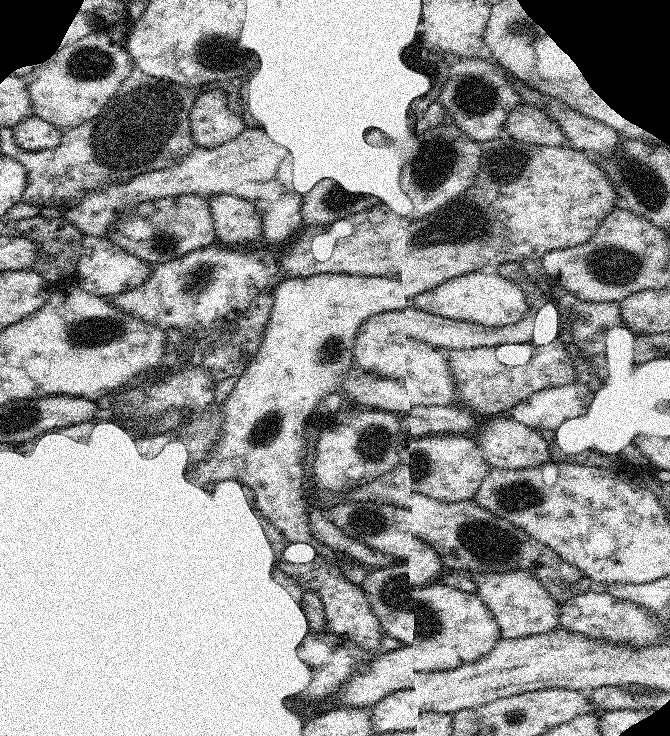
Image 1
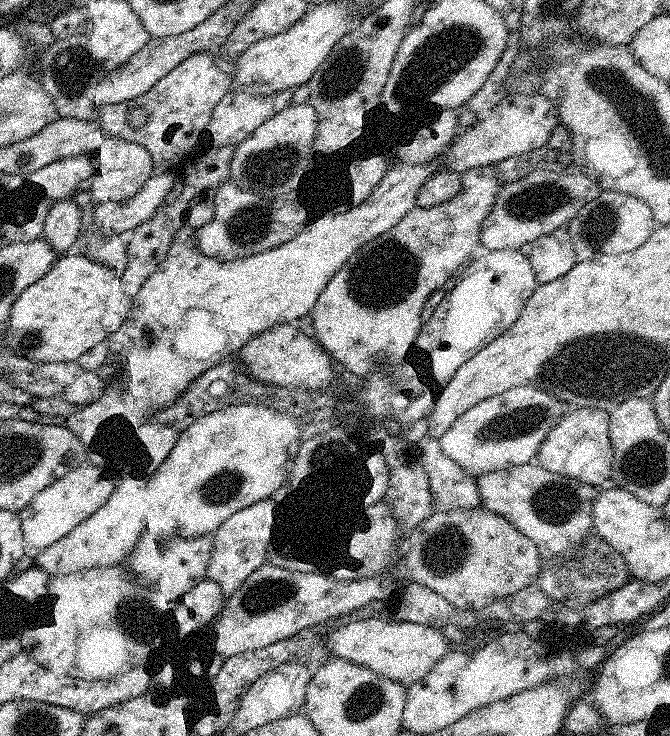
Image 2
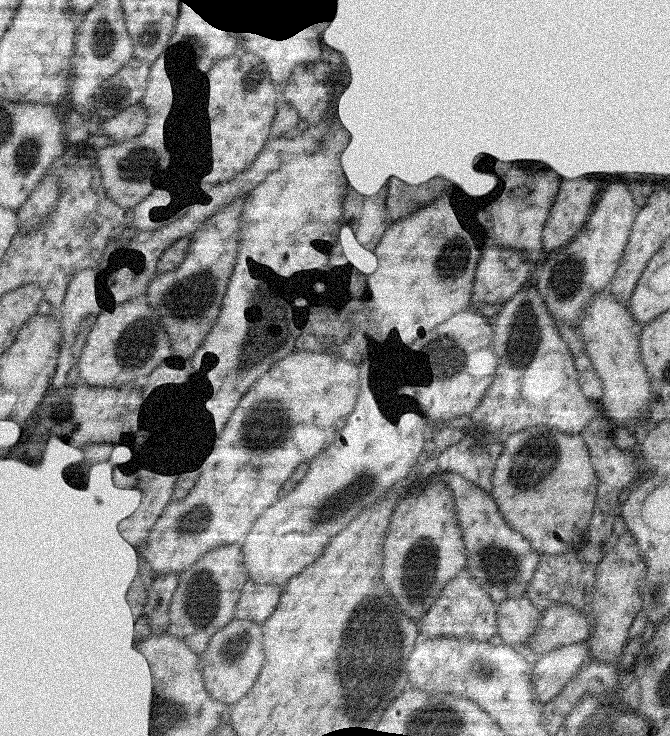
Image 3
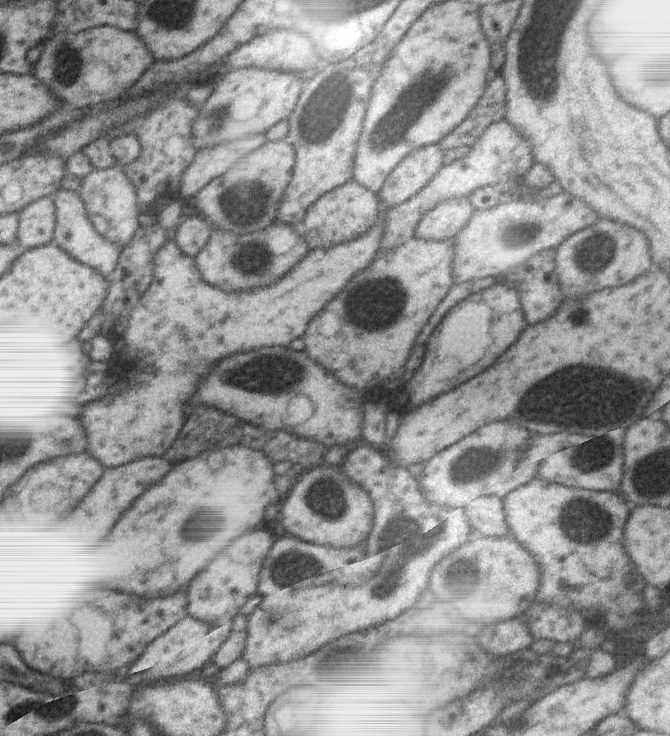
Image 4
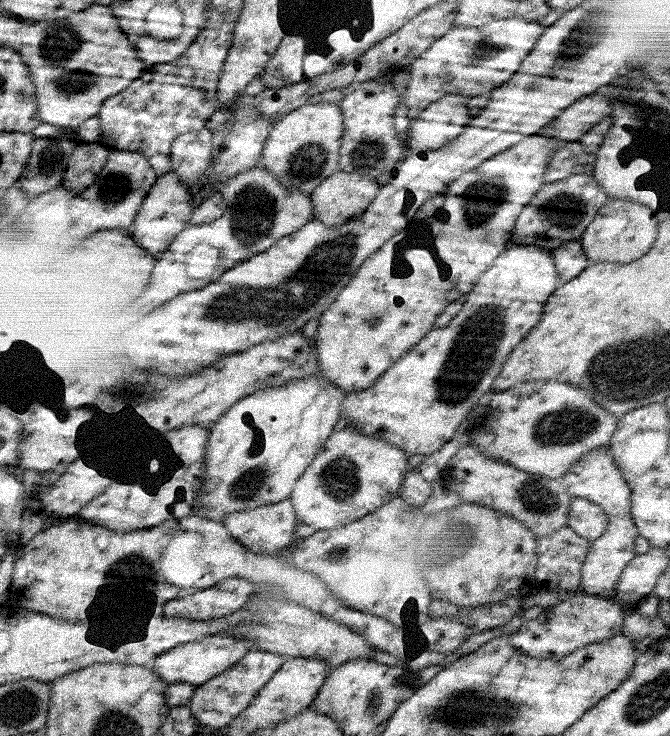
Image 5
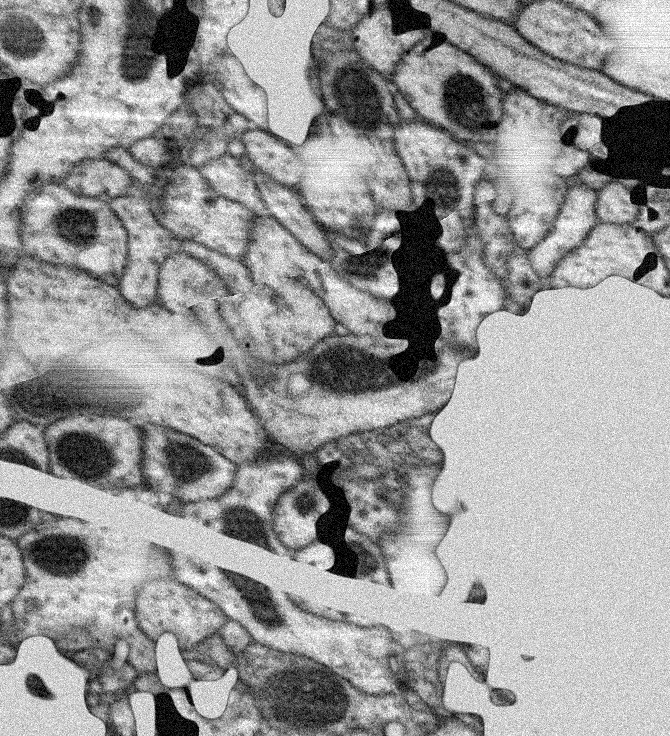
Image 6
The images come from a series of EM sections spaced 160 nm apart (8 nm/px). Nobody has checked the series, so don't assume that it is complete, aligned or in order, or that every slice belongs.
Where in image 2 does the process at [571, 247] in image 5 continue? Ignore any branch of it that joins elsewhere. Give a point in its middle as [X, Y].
[552, 256]

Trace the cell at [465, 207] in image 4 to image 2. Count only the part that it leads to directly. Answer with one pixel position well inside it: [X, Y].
[442, 187]

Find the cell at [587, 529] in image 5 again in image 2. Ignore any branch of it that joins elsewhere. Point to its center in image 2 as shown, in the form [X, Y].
[653, 548]

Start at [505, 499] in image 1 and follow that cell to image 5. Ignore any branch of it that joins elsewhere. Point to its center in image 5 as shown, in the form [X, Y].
[469, 61]

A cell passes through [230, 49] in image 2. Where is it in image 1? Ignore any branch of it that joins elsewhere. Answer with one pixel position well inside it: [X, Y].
[521, 604]

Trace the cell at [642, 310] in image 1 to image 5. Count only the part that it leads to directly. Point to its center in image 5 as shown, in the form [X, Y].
[561, 212]

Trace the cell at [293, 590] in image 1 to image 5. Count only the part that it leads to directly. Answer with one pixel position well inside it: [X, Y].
[53, 225]

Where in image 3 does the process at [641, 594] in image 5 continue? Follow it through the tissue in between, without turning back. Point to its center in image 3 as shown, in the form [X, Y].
[555, 670]

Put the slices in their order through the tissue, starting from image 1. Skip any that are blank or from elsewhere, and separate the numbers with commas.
1, 6, 4, 2, 3, 5

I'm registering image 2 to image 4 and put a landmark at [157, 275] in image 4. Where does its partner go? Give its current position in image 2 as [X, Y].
[166, 249]

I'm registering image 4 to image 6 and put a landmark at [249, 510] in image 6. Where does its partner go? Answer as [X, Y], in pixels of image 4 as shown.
[393, 521]

